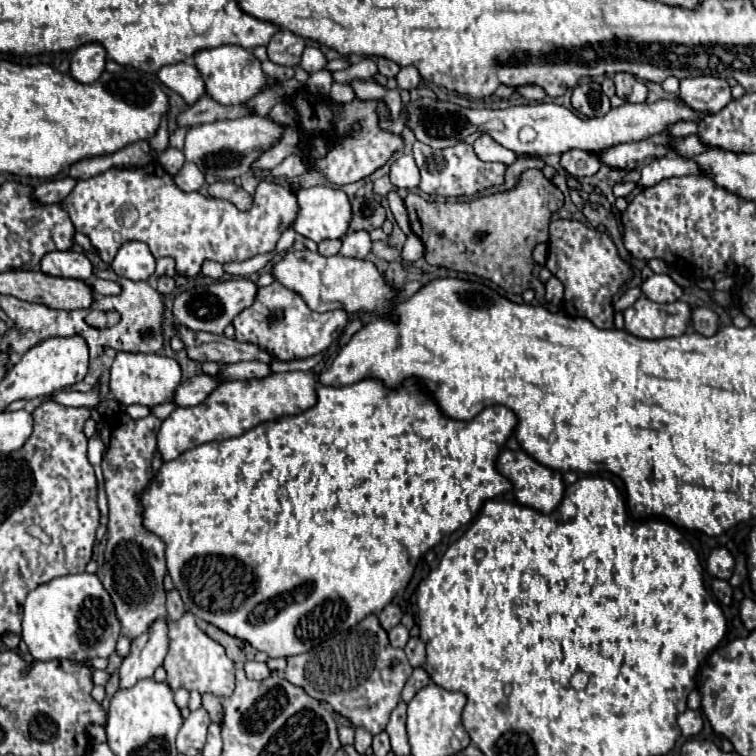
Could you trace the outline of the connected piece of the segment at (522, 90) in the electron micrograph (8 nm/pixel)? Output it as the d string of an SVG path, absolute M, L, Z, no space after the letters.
M523 85L517 89L517 93L527 101L541 101L545 97L545 91L539 89L539 85Z

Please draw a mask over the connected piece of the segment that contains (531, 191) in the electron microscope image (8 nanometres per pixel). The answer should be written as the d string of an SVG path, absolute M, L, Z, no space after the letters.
M527 169L521 175L517 187L511 191L495 193L489 197L479 197L471 203L449 203L449 201L429 203L411 191L405 197L405 207L409 213L411 225L415 225L413 233L425 245L425 261L429 265L473 273L473 275L479 275L483 279L497 283L505 291L523 293L537 285L533 277L535 259L531 255L539 243L545 243L549 239L549 221L551 221L551 215L563 207L563 193L539 169Z

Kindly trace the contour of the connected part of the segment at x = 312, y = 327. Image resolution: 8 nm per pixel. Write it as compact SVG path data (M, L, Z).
M273 281L267 287L259 287L253 305L243 309L233 319L237 341L255 343L261 349L267 349L267 353L275 355L277 361L307 359L325 351L345 329L345 325L347 325L347 313L343 309L325 313L311 311L297 293L285 289L279 281Z

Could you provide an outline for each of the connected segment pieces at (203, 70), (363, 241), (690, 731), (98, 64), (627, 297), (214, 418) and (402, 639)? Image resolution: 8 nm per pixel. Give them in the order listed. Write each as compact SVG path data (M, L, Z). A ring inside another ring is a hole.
M221 45L215 49L201 49L195 53L195 67L199 69L203 81L205 81L205 93L219 101L221 105L239 105L253 95L261 93L263 87L269 83L267 75L261 71L261 61L255 59L255 55L239 45Z
M355 231L351 235L343 237L341 245L341 255L345 257L355 257L355 259L365 259L365 255L371 251L371 239L367 231Z
M687 709L683 711L679 717L677 717L677 723L681 727L681 733L683 737L695 737L701 729L703 729L703 715L699 711L693 711L693 709Z
M87 43L73 51L71 77L81 83L93 83L105 71L105 49L99 43Z
M629 287L629 289L621 295L621 299L615 303L615 311L625 311L627 307L631 307L631 305L639 299L639 295L641 295L641 289L639 289L639 287Z
M313 371L271 373L261 379L221 383L203 403L185 409L179 407L163 421L157 433L157 449L161 451L163 461L171 461L177 459L183 451L193 449L201 443L239 437L259 423L273 421L285 415L299 415L317 403L315 391L317 381Z
M397 625L389 631L389 641L393 647L405 647L405 643L409 641L410 633L403 627L403 625Z

